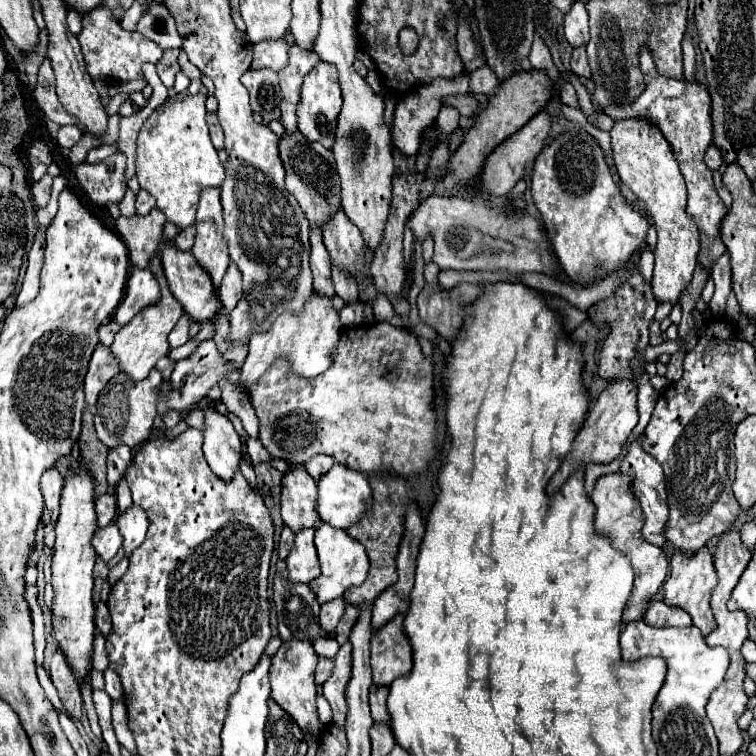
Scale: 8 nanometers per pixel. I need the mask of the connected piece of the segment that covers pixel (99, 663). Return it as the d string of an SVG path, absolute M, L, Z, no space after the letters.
M96 633L94 639L94 653L92 653L92 669L104 671L108 667L108 653L104 649L104 637L100 633Z

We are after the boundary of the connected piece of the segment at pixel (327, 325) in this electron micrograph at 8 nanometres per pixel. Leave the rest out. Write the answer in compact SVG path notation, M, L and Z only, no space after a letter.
M314 295L300 315L284 313L278 317L278 321L272 323L272 327L266 333L252 335L248 345L248 357L240 373L240 383L238 383L240 389L246 395L250 395L250 389L256 383L260 383L262 375L272 367L276 359L290 361L290 371L296 373L296 377L314 379L334 363L334 349L338 347L340 333L342 333L342 323L332 307L332 301Z

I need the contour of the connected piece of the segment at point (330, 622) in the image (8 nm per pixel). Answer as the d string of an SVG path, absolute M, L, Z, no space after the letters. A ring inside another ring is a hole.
M342 597L328 601L328 603L322 603L322 611L320 611L322 629L326 629L328 633L334 633L334 627L338 625L342 615L344 615L344 599Z

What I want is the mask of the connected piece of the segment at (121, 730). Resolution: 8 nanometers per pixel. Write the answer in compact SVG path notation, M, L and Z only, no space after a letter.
M114 701L112 703L112 723L118 741L134 755L136 753L136 743L134 743L132 731L128 726L128 715L124 701Z

